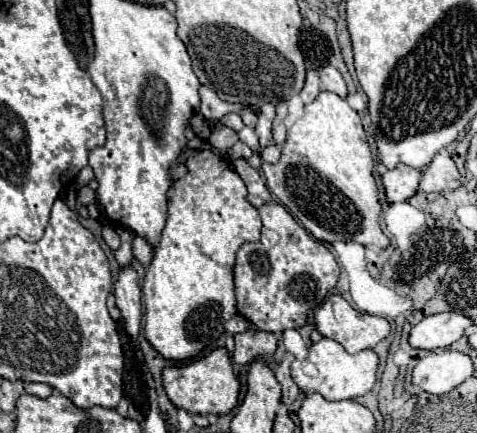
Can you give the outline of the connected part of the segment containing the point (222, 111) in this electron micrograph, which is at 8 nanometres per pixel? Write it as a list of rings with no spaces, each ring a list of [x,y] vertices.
[[[201,86],[199,90],[201,94],[201,114],[205,116],[205,120],[221,120],[225,114],[229,112],[241,112],[245,108],[249,108],[249,104],[231,104],[231,102],[223,102],[211,88]]]

